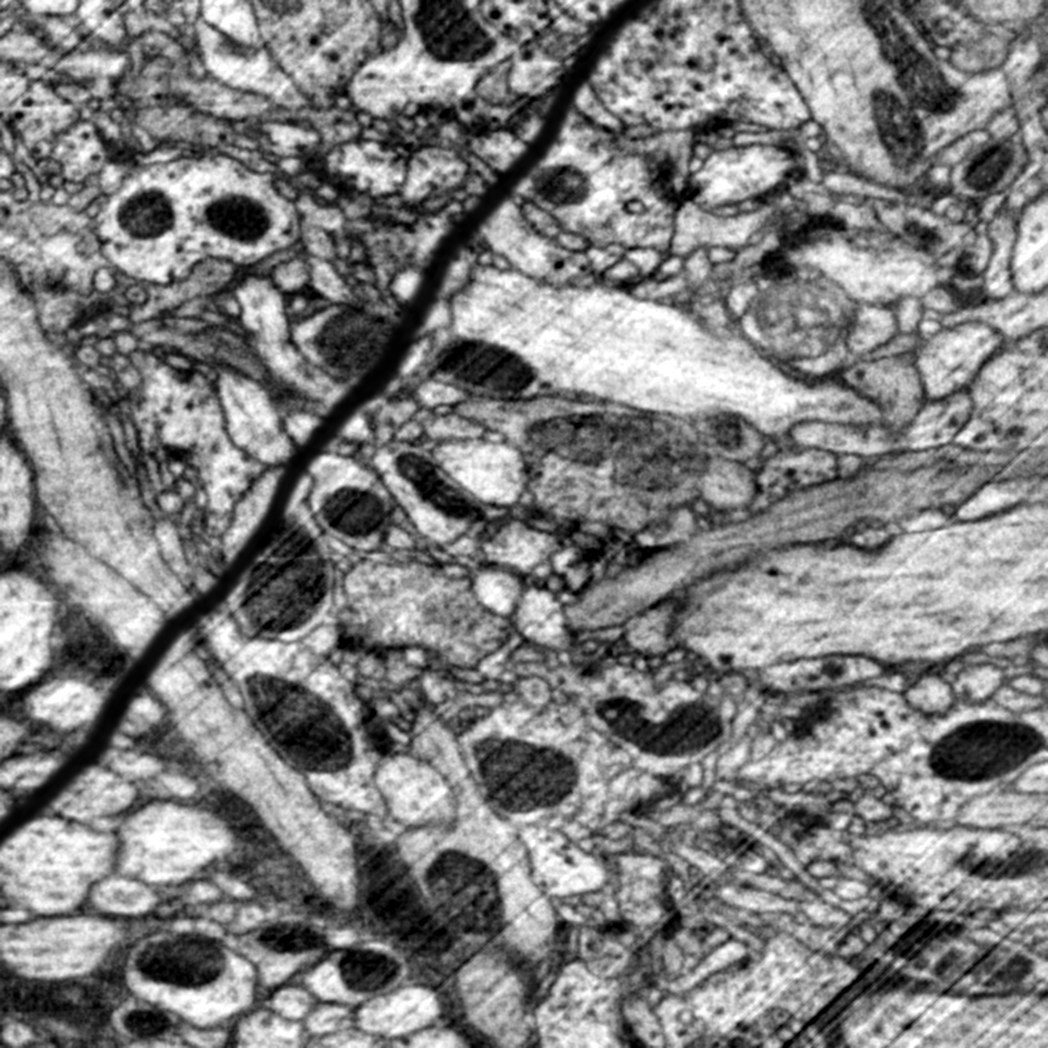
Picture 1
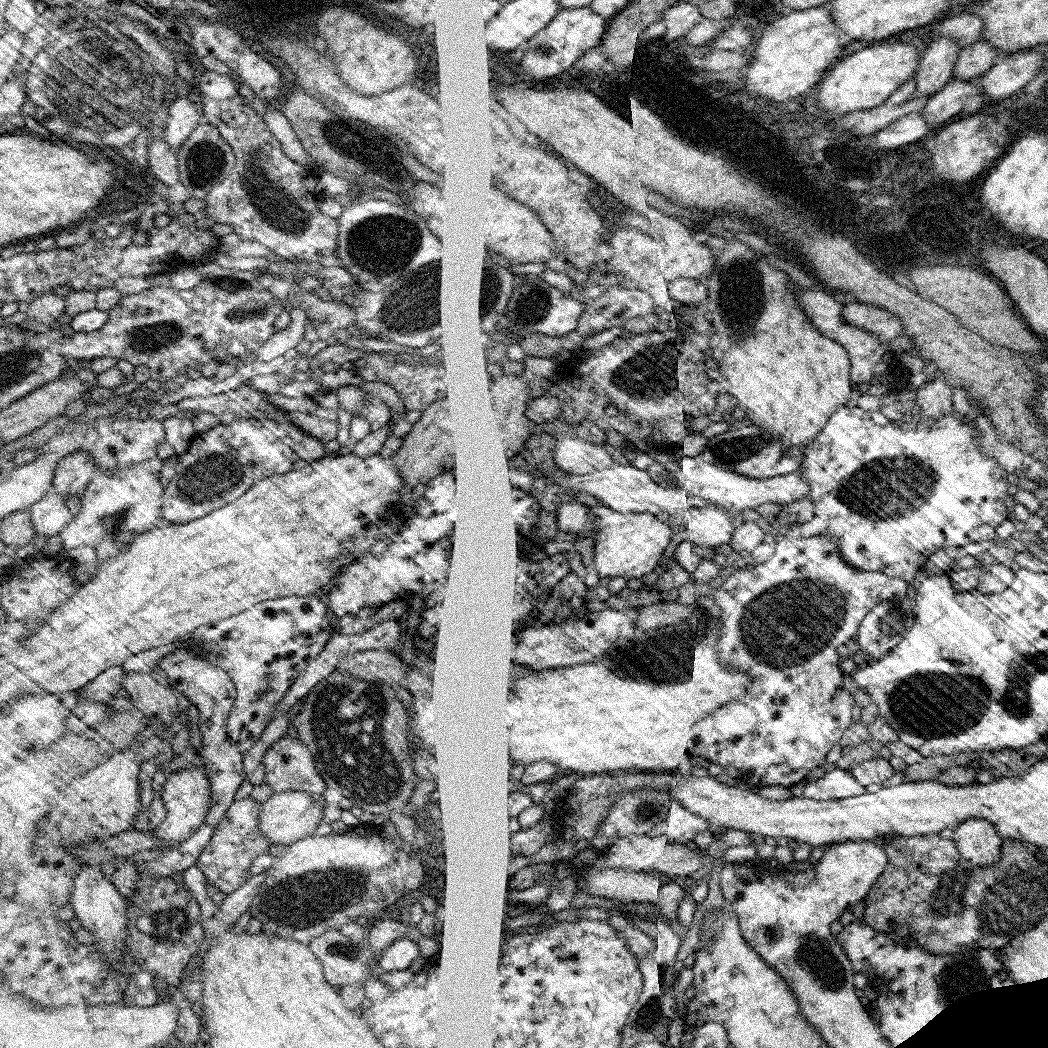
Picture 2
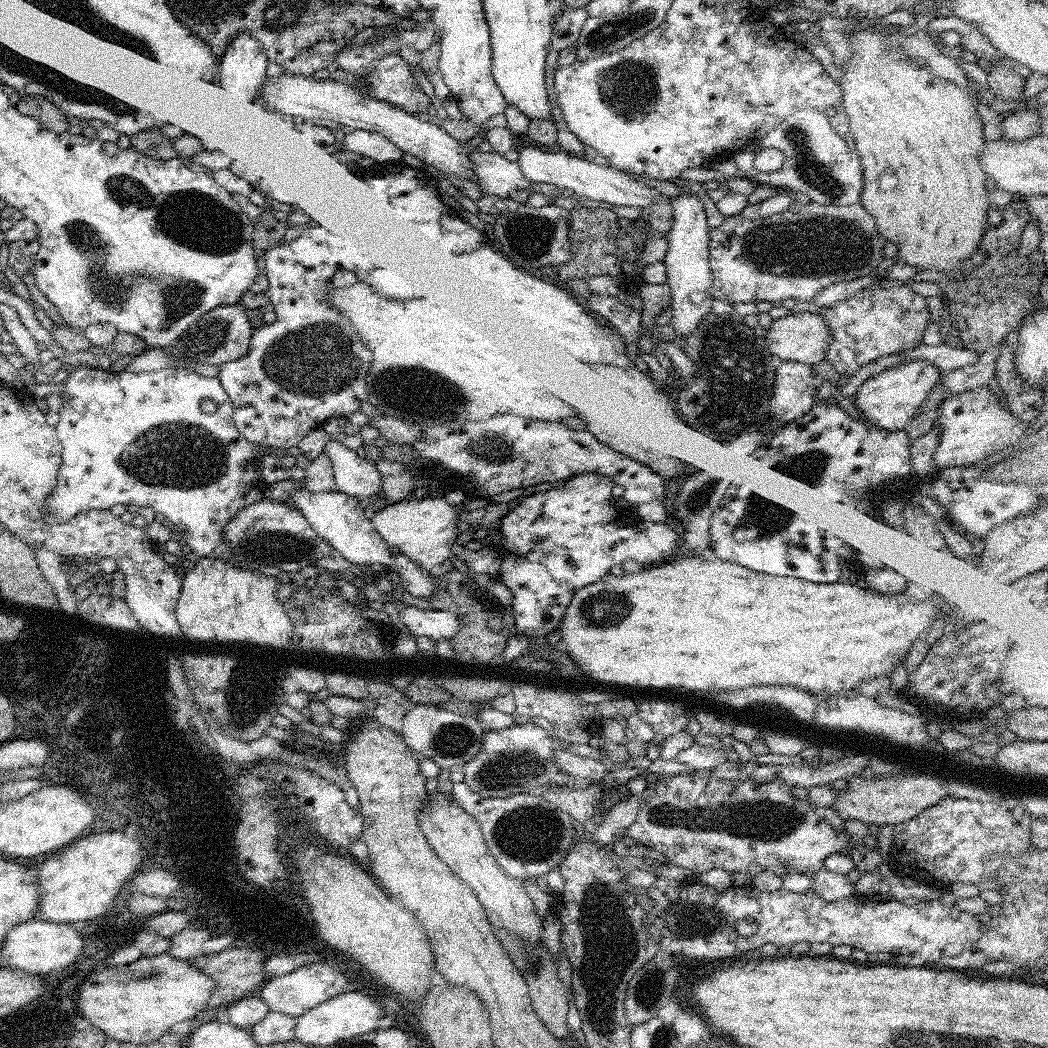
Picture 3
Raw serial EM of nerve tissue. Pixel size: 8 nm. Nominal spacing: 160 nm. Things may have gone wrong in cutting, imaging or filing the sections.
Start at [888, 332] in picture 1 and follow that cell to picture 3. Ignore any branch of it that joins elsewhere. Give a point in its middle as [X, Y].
[805, 338]

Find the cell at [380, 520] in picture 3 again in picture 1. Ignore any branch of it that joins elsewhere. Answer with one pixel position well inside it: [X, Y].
[493, 473]

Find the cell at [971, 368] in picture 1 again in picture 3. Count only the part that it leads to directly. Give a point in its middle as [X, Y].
[891, 399]

